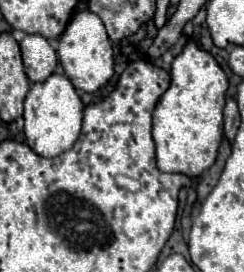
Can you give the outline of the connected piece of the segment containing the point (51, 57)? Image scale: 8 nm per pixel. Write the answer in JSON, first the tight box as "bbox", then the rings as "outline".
{"bbox":[20,35,58,83],"outline":[[[26,35],[20,43],[20,49],[26,75],[32,83],[46,81],[54,73],[58,57],[48,39],[42,35]]]}

